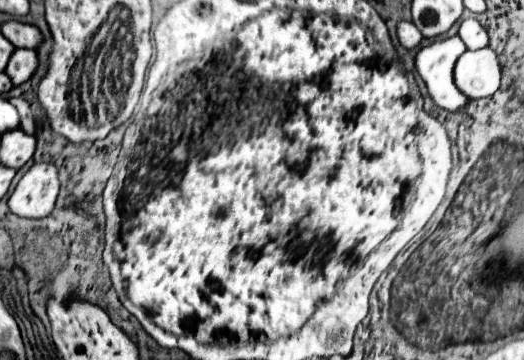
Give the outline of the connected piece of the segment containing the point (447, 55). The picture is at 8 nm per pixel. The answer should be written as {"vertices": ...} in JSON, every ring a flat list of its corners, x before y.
{"vertices":[[455,35,421,47,415,55,415,69,427,85,429,97,447,111,457,111,469,101,453,83,453,65,463,51,465,45]]}

